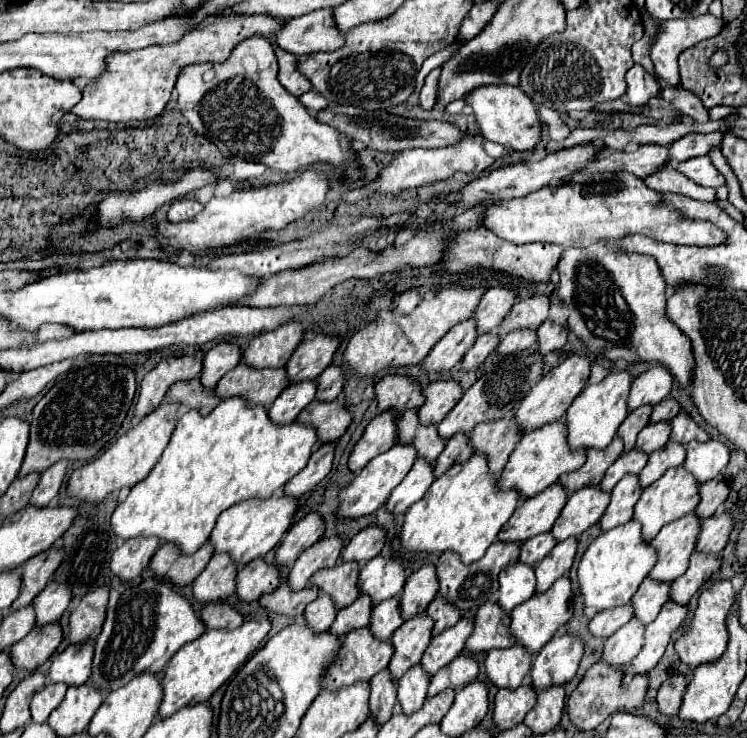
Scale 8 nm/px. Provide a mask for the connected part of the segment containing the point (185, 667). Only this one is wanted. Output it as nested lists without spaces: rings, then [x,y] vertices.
[[[246,620],[242,626],[234,630],[208,630],[200,638],[182,646],[172,660],[168,662],[162,678],[164,698],[160,704],[158,718],[170,716],[178,712],[178,708],[192,706],[198,702],[208,702],[210,696],[232,676],[240,670],[240,666],[258,650],[260,642],[270,632],[270,622],[262,620]]]

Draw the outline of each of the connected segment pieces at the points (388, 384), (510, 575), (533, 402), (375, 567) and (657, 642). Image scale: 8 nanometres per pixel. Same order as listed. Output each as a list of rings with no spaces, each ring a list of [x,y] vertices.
[[[386,374],[376,382],[376,398],[378,410],[398,410],[406,412],[410,408],[420,408],[424,404],[422,386],[416,378],[406,374]]]
[[[516,562],[506,570],[502,570],[498,580],[500,580],[498,604],[506,612],[512,612],[514,606],[526,602],[536,592],[534,566],[528,566],[524,562]]]
[[[570,354],[564,362],[560,362],[556,368],[552,368],[530,390],[530,394],[520,402],[520,408],[514,412],[518,426],[522,426],[522,430],[530,432],[530,430],[540,428],[544,424],[550,424],[554,420],[560,420],[566,414],[566,410],[570,408],[570,404],[574,402],[574,398],[586,386],[588,378],[590,378],[590,366],[592,366],[592,360],[588,356],[584,356],[584,354]]]
[[[376,556],[360,570],[358,588],[364,594],[370,594],[372,602],[378,604],[382,600],[394,598],[402,592],[406,582],[404,566],[392,556]]]
[[[666,602],[666,606],[660,610],[658,618],[646,626],[646,646],[642,652],[632,660],[624,682],[630,682],[636,674],[646,674],[652,670],[658,660],[662,658],[668,642],[672,640],[672,634],[676,634],[688,618],[688,606],[680,606],[676,602]]]

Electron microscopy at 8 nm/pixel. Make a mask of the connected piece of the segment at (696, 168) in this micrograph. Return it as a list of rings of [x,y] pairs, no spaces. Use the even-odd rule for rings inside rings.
[[[706,156],[692,158],[690,162],[680,162],[678,164],[678,172],[682,172],[684,176],[688,176],[692,182],[696,182],[700,186],[720,188],[720,186],[726,184],[724,176],[714,168],[710,158],[706,158]]]

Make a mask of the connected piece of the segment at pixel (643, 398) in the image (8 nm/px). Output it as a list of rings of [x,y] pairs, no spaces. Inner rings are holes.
[[[654,366],[642,372],[630,390],[628,410],[634,410],[644,404],[658,404],[672,390],[672,374],[664,366]]]

